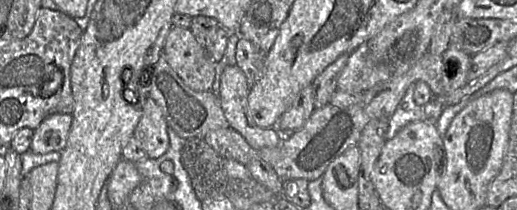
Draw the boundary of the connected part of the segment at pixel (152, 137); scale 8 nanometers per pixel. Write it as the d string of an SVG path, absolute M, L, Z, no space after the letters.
M150 96L144 101L142 115L133 137L152 159L163 155L169 147L168 124L162 110Z

